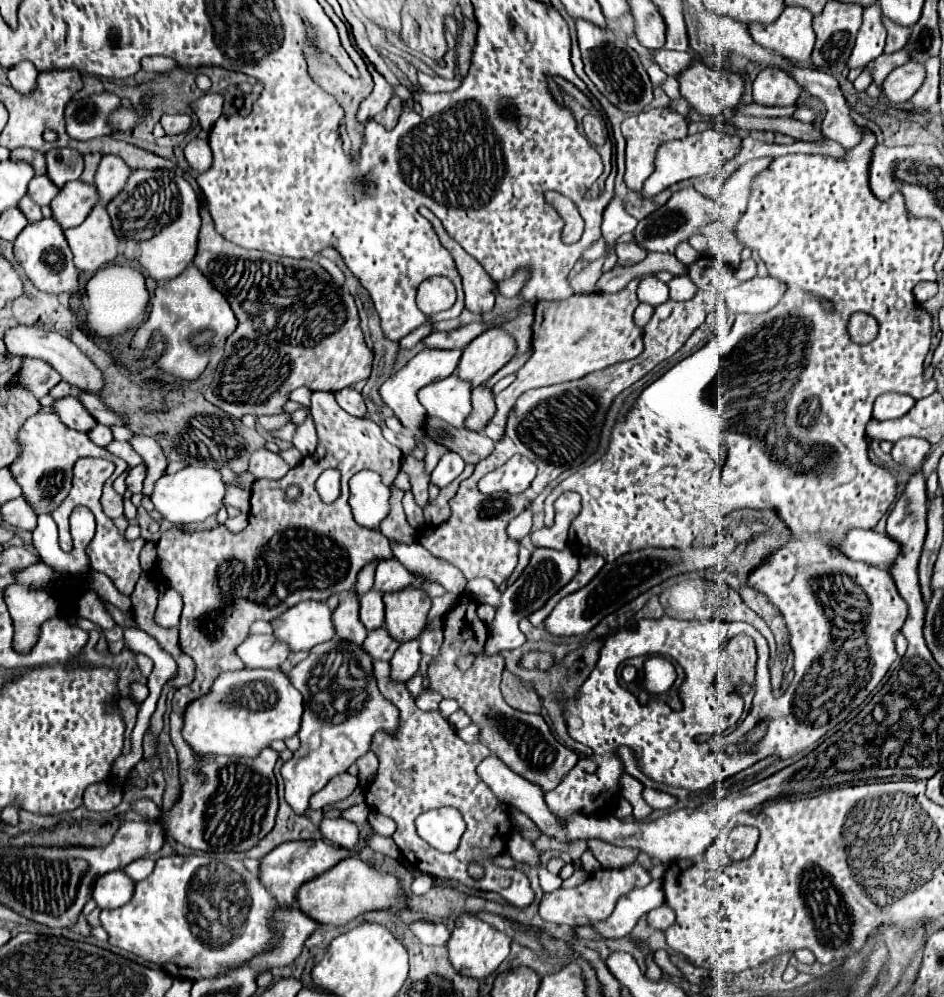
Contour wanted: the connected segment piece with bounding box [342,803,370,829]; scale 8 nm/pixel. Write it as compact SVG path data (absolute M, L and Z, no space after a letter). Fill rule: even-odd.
M360 803L360 805L354 805L354 807L346 809L346 811L342 813L342 819L354 821L354 823L356 823L356 825L362 829L362 825L366 823L366 817L368 817L368 813L370 813L368 805L366 805L366 803Z

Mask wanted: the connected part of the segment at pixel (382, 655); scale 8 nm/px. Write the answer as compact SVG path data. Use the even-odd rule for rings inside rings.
M374 629L368 633L366 641L364 641L364 649L368 649L368 653L372 655L372 659L384 659L384 661L390 661L394 651L398 649L398 641L384 629Z

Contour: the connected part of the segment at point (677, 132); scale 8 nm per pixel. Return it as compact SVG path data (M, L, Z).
M670 107L652 109L652 111L644 111L640 115L628 117L622 123L622 135L626 139L626 175L624 175L626 187L630 191L640 191L642 183L654 171L654 155L656 155L656 149L660 147L660 143L666 139L680 139L686 133L688 133L688 121Z

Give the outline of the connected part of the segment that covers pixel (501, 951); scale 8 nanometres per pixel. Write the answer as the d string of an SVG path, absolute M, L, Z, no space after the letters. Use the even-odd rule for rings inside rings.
M464 913L456 919L456 927L454 927L452 937L448 941L450 963L454 965L454 969L458 973L464 973L464 975L476 977L476 979L484 979L490 973L494 973L498 969L498 965L508 957L510 943L512 943L512 939L506 933L492 929L492 925L488 925L486 921L482 921L476 915Z

